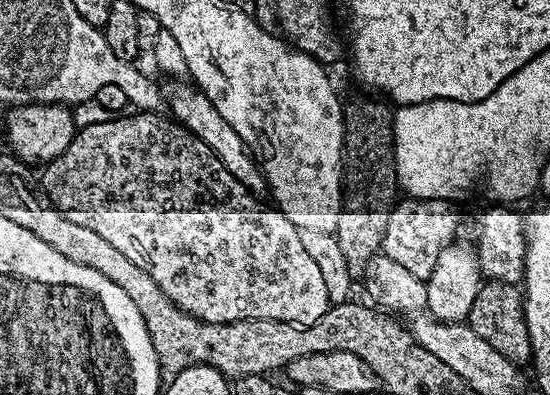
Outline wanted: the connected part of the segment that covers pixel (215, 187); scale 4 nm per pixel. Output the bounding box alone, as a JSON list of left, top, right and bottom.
[42,110,330,328]

